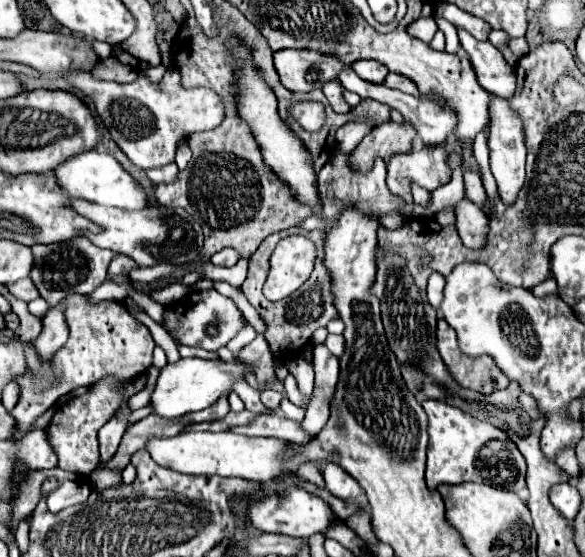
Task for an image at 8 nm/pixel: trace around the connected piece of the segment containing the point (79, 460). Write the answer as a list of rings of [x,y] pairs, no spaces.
[[[107,376],[93,385],[88,394],[76,396],[68,400],[64,406],[57,408],[50,424],[46,427],[46,433],[50,436],[50,444],[54,452],[58,454],[58,460],[60,460],[58,468],[76,472],[76,474],[86,474],[86,476],[98,468],[98,430],[114,416],[114,412],[118,410],[118,404],[121,404],[124,397],[131,397],[143,389],[145,382],[143,381],[141,385],[142,379],[144,380],[142,377],[137,378],[135,383],[122,382],[123,388],[136,387],[136,391],[127,393],[125,390],[121,393],[120,381]]]

